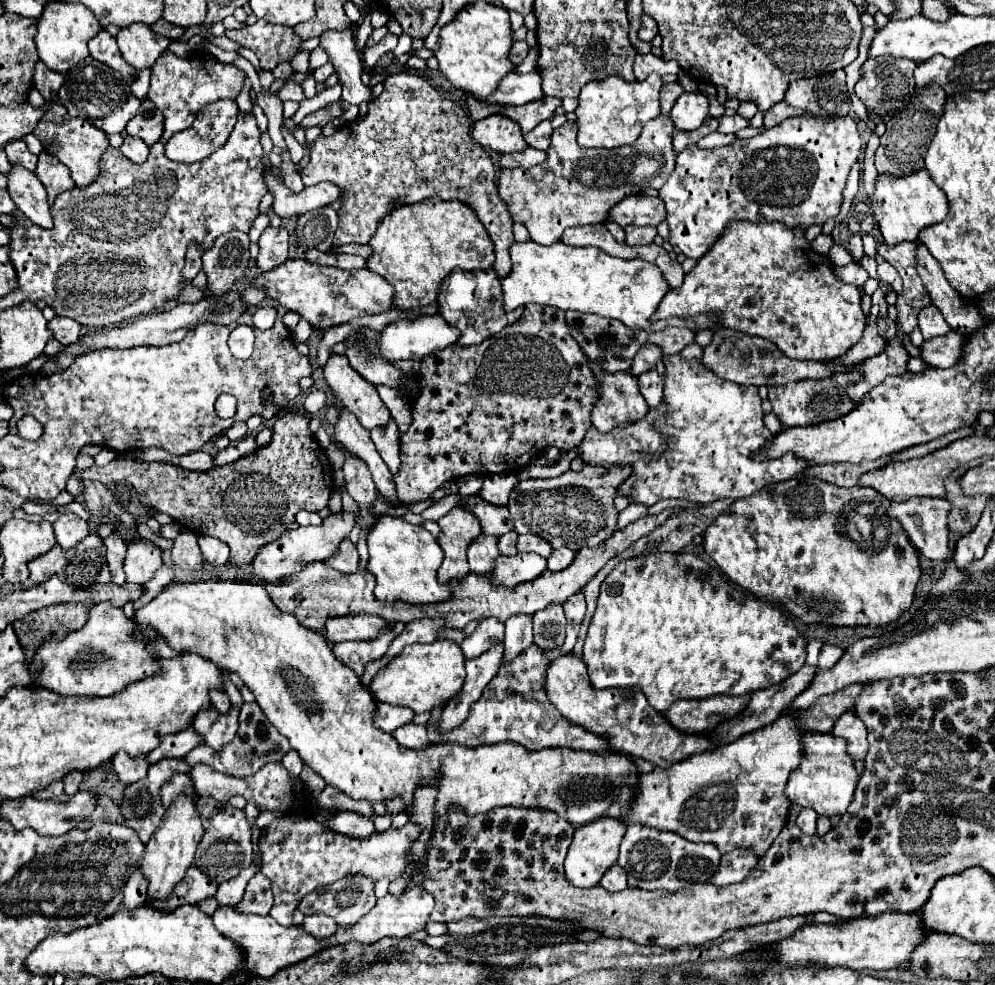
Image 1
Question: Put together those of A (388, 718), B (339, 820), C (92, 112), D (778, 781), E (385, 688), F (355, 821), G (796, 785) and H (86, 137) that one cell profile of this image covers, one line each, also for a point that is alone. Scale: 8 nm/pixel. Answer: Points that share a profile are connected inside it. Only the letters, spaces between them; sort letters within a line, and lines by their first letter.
A
B F
C
D
E
G
H

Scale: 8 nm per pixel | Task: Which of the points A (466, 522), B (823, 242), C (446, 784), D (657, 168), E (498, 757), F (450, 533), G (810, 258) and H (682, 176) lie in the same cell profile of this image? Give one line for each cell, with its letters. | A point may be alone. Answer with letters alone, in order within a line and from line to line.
A F
B
C E
D
G
H

